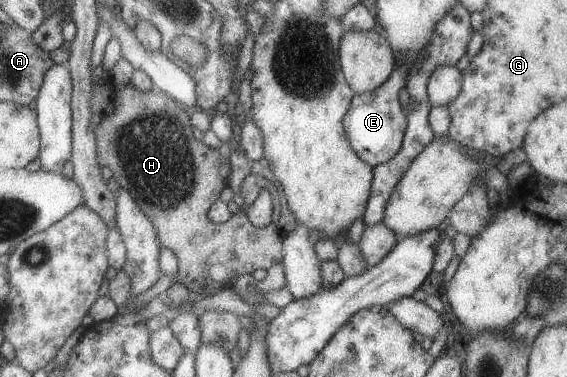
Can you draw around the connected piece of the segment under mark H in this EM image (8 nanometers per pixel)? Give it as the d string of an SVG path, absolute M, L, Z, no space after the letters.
M126 84L110 93L113 97L113 112L109 116L102 116L99 124L93 127L99 166L110 168L119 187L134 198L136 205L154 226L159 246L168 248L177 257L174 281L184 284L190 292L201 290L204 294L213 294L232 287L233 281L241 275L251 275L259 269L267 270L276 263L281 265L283 251L282 232L277 229L280 215L278 194L270 195L273 210L268 225L252 225L240 209L224 223L215 224L210 221L207 216L208 208L218 199L220 191L229 181L231 165L228 159L222 158L217 148L206 146L197 137L194 139L188 113L164 92L156 89L141 92Z

